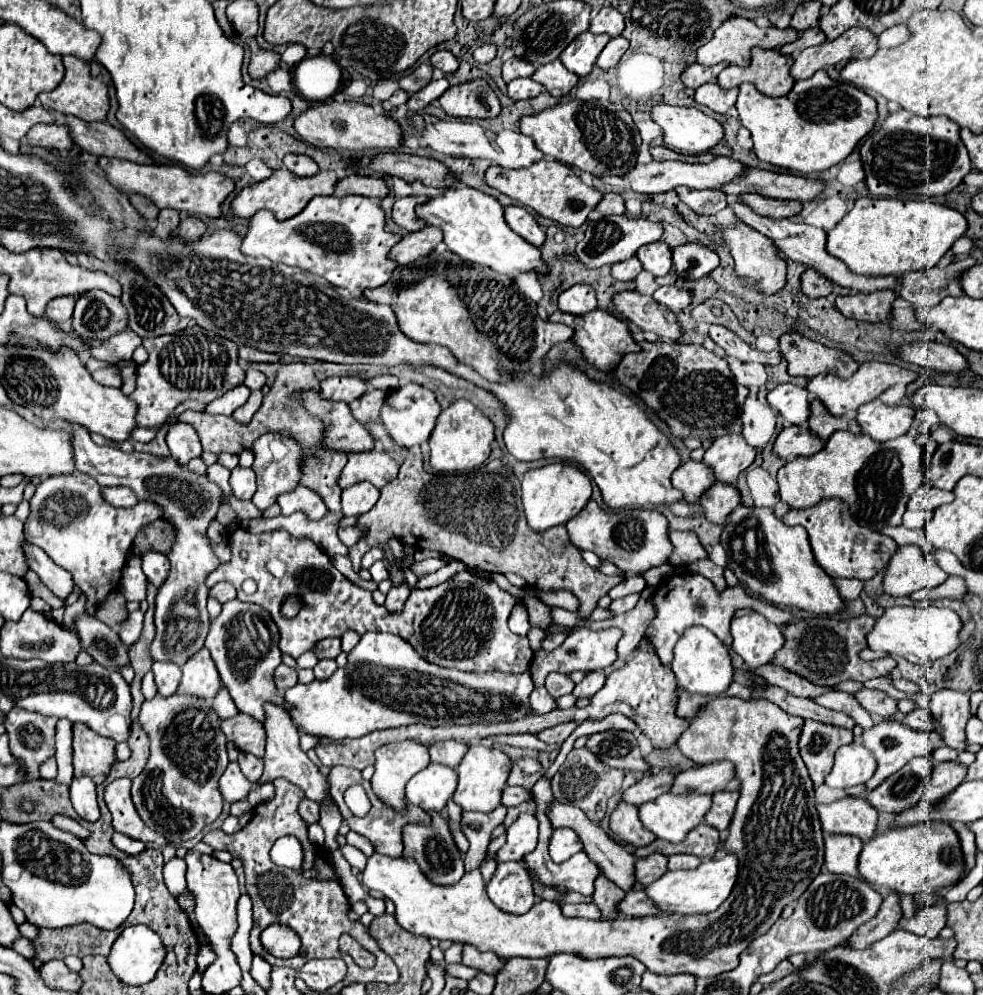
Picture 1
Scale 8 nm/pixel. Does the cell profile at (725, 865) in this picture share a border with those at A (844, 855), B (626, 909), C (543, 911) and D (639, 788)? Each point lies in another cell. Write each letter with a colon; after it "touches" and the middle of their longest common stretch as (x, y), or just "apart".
A: apart
B: touches (651, 901)
C: touches (720, 904)
D: apart

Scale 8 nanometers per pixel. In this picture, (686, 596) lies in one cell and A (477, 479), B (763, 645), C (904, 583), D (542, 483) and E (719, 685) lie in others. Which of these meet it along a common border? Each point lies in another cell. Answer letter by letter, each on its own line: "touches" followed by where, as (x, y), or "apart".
A: touches (654, 610)
B: touches (730, 632)
C: apart
D: apart
E: touches (704, 627)

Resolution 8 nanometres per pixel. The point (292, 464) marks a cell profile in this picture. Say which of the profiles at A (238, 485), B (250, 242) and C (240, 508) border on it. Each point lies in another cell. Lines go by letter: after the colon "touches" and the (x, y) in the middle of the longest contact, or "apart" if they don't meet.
A: touches (255, 482)
B: apart
C: touches (256, 506)

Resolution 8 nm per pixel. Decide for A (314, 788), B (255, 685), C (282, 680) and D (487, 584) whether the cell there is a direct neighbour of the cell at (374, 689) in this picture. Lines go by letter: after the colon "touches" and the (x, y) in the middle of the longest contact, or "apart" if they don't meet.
A: touches (292, 720)
B: touches (284, 701)
C: touches (289, 687)
D: touches (435, 663)

